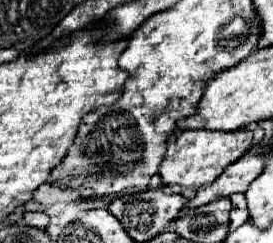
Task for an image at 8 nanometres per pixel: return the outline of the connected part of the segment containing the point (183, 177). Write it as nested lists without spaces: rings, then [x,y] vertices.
[[[188,129],[184,133],[178,133],[170,139],[168,151],[160,165],[160,177],[164,183],[180,185],[180,187],[202,187],[212,181],[236,159],[240,159],[248,149],[252,147],[252,131],[250,129],[238,129],[232,133],[216,133],[206,129]]]

